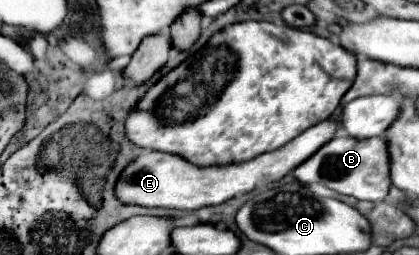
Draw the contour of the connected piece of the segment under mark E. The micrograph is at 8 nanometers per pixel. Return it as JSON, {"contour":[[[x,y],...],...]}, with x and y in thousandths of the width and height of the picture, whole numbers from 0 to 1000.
{"contour":[[[778,467],[740,506],[730,506],[721,529],[697,545],[687,569],[625,600],[606,624],[578,631],[578,639],[544,639],[544,647],[496,647],[473,655],[453,639],[449,624],[415,608],[415,600],[387,600],[387,592],[344,592],[329,631],[315,631],[282,702],[277,757],[286,788],[305,788],[315,804],[339,812],[401,812],[401,820],[477,820],[492,804],[525,804],[563,765],[597,757],[611,741],[625,710],[668,710],[678,686],[702,671],[711,647],[721,647],[730,624],[740,624],[764,576],[773,576],[783,553],[802,537],[811,506],[807,467]]]}

